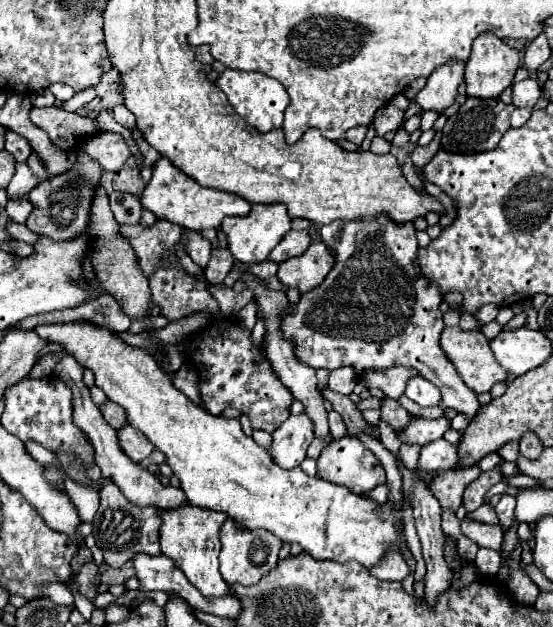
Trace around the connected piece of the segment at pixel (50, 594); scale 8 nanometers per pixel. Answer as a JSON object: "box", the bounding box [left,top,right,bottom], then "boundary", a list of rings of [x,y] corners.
{"box":[40,582,74,606],"boundary":[[[60,582],[40,586],[40,592],[42,592],[44,598],[50,598],[50,600],[56,602],[56,604],[64,604],[64,606],[72,606],[72,604],[74,604],[72,594],[70,594],[68,588],[66,588],[64,584],[60,584]]]}

